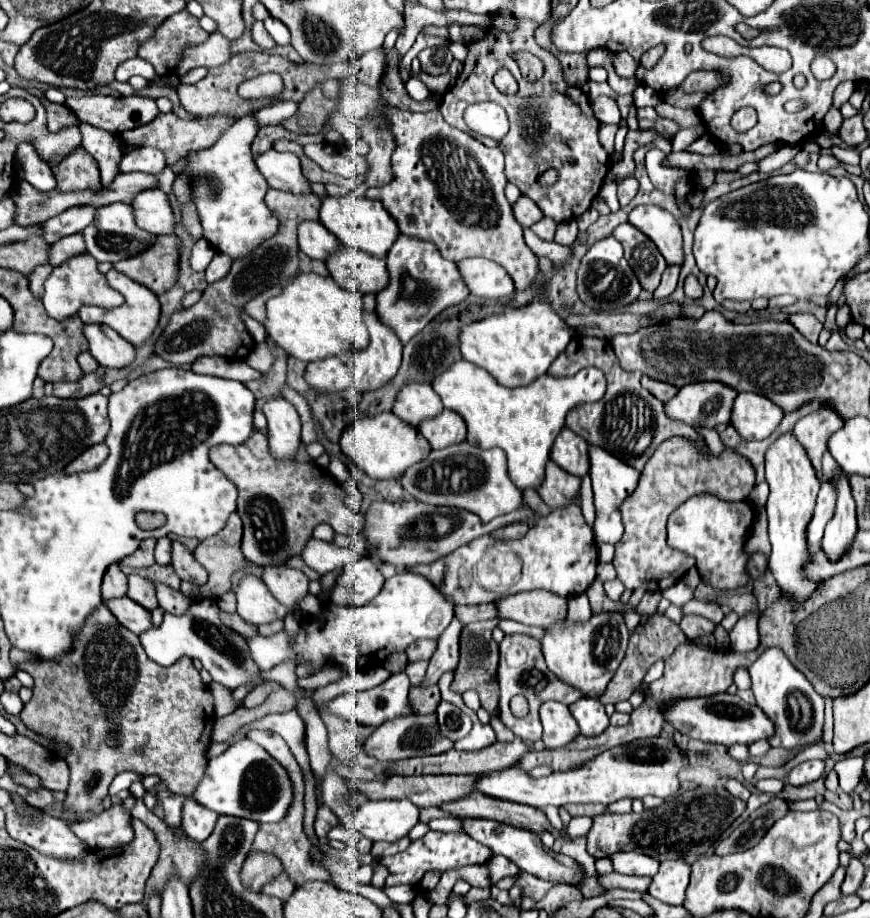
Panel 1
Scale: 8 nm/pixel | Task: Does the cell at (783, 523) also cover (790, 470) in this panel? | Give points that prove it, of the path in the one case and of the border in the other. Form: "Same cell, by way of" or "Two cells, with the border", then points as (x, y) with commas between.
Same cell, by way of (788, 497)

